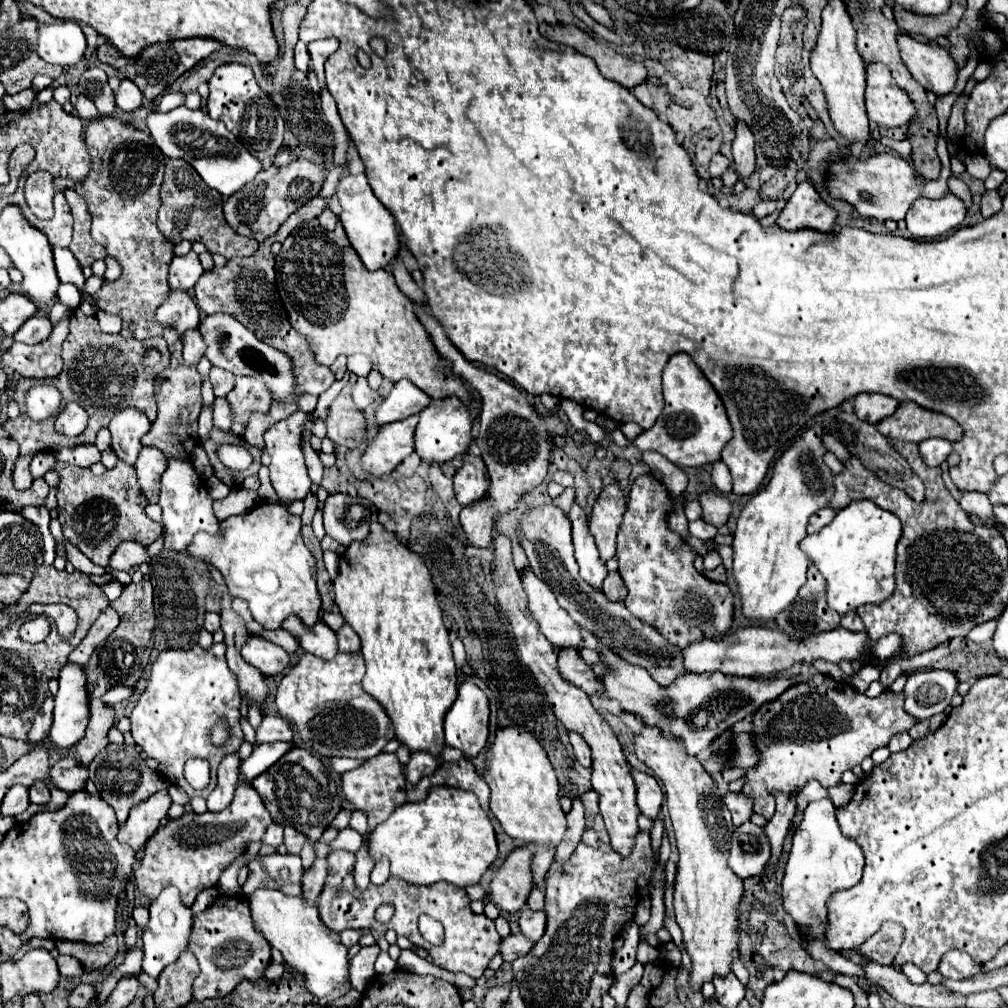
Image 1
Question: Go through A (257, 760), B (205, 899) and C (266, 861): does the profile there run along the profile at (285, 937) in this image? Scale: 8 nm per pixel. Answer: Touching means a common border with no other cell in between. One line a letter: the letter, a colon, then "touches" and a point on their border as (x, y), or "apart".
A: apart
B: apart
C: touches (277, 890)

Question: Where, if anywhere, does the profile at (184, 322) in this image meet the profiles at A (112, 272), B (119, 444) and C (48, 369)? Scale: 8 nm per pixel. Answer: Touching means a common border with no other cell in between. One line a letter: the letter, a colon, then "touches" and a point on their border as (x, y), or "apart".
A: apart
B: apart
C: apart

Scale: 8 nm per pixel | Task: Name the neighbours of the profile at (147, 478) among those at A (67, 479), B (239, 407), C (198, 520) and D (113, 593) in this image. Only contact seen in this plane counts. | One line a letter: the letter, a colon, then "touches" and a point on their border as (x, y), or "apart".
A: touches (139, 485)
B: apart
C: touches (160, 479)
D: apart

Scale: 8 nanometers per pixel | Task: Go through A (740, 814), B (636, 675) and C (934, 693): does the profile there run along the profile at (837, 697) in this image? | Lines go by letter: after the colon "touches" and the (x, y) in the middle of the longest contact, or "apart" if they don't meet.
A: touches (752, 799)
B: touches (776, 696)
C: touches (906, 710)

